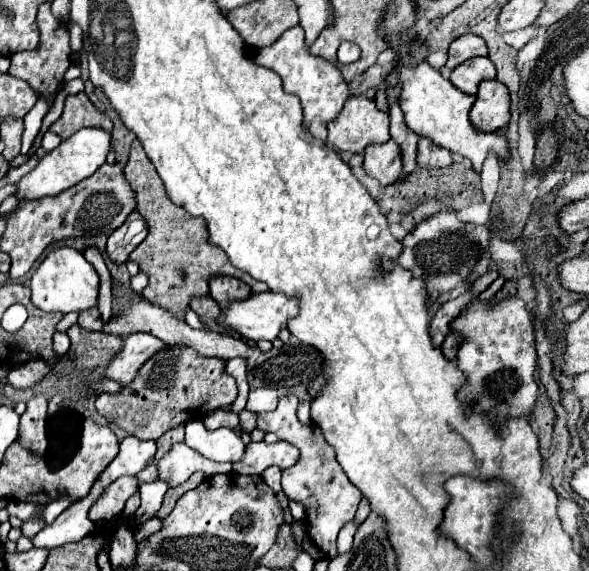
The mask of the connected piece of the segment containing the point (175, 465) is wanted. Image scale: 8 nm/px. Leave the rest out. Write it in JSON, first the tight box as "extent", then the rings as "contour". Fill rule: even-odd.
{"extent":[158,443,232,487],"contour":[[[176,443],[158,463],[160,479],[169,483],[171,487],[182,485],[184,481],[190,479],[192,473],[202,471],[208,477],[216,473],[230,473],[232,465],[230,463],[214,463],[210,459],[204,459],[202,455],[196,455],[188,445]]]}

